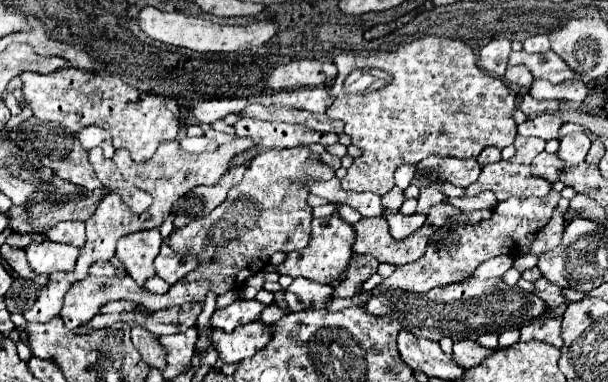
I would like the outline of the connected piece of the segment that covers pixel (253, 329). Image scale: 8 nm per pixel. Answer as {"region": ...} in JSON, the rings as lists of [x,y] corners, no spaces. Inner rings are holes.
{"region":[[[262,322],[238,326],[238,330],[230,334],[212,328],[212,348],[226,364],[236,364],[244,358],[250,358],[250,354],[256,354],[258,348],[266,346],[266,338],[270,338],[268,328],[270,326]]]}

